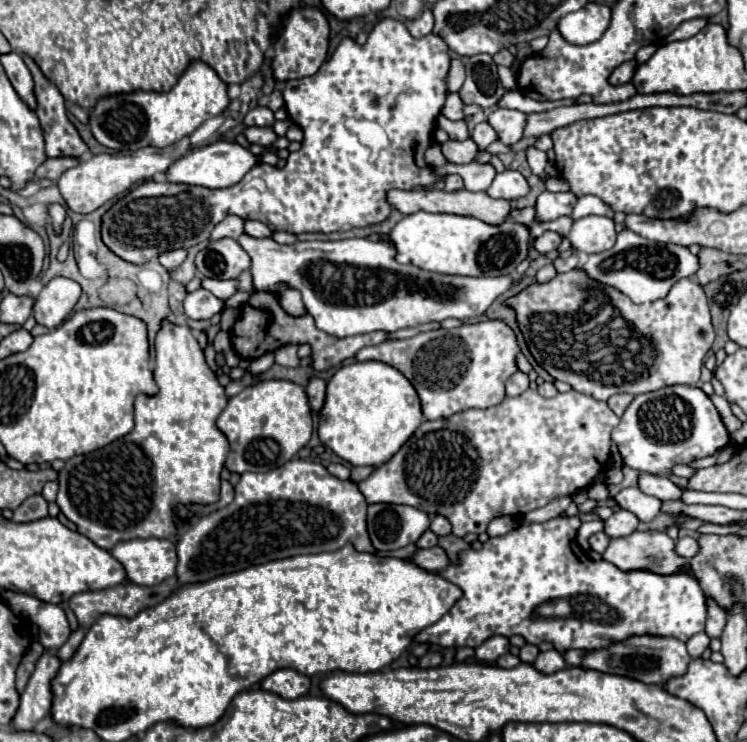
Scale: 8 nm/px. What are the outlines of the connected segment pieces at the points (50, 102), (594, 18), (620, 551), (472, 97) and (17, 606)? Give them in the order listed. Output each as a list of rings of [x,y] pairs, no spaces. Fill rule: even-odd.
[[[22,55],[26,67],[30,69],[32,77],[34,77],[34,93],[36,93],[36,99],[38,99],[38,109],[36,109],[36,115],[42,123],[42,129],[44,129],[44,139],[46,139],[46,155],[48,157],[76,157],[76,159],[82,159],[90,149],[88,145],[82,141],[82,137],[78,135],[76,127],[68,121],[68,115],[66,115],[66,107],[64,107],[64,99],[58,91],[58,87],[54,87],[54,83],[50,83],[40,67],[28,57],[28,55]]]
[[[588,3],[580,11],[568,13],[560,19],[560,35],[574,45],[588,45],[602,37],[610,23],[610,7],[604,3]]]
[[[634,531],[628,537],[618,537],[612,539],[606,553],[602,555],[606,561],[614,563],[618,569],[622,571],[654,571],[656,575],[676,575],[678,571],[686,571],[690,575],[694,575],[692,567],[690,567],[690,559],[682,559],[676,551],[674,551],[674,539],[670,539],[664,531]]]
[[[472,55],[466,63],[466,81],[460,89],[462,101],[492,107],[498,105],[504,93],[508,93],[508,89],[504,89],[498,75],[492,71],[492,57]]]
[[[4,591],[2,599],[16,615],[26,615],[40,627],[40,643],[46,649],[58,649],[70,635],[70,625],[66,613],[60,605],[44,603],[34,595]]]

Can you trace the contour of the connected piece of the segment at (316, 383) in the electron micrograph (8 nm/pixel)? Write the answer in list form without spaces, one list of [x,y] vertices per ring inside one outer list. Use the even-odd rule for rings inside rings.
[[[310,377],[308,385],[306,385],[306,395],[310,401],[310,407],[314,411],[320,411],[320,407],[324,405],[324,395],[326,395],[326,381],[320,377]]]

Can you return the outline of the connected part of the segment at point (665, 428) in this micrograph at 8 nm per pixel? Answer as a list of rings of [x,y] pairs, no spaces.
[[[674,385],[636,395],[620,423],[614,427],[612,441],[620,449],[624,465],[636,471],[672,477],[674,465],[688,465],[726,447],[730,443],[730,433],[718,409],[700,387]]]

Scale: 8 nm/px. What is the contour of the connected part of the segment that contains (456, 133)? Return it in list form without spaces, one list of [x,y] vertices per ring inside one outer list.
[[[444,119],[442,127],[446,129],[446,133],[450,135],[451,140],[463,141],[468,138],[468,125],[466,125],[464,119],[460,119],[460,121],[448,121],[448,119]]]

